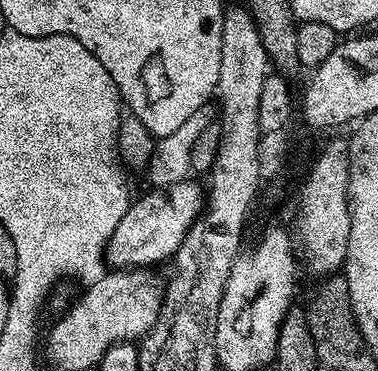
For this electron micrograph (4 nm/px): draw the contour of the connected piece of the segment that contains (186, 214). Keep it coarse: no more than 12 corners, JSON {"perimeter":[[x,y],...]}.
{"perimeter":[[192,181],[128,206],[107,243],[115,269],[170,260],[205,210]]}

